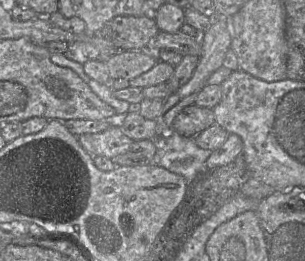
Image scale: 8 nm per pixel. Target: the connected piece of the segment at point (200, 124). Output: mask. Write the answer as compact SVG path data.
M193 104L181 110L175 117L172 128L181 136L194 138L213 124L215 116L212 109Z

